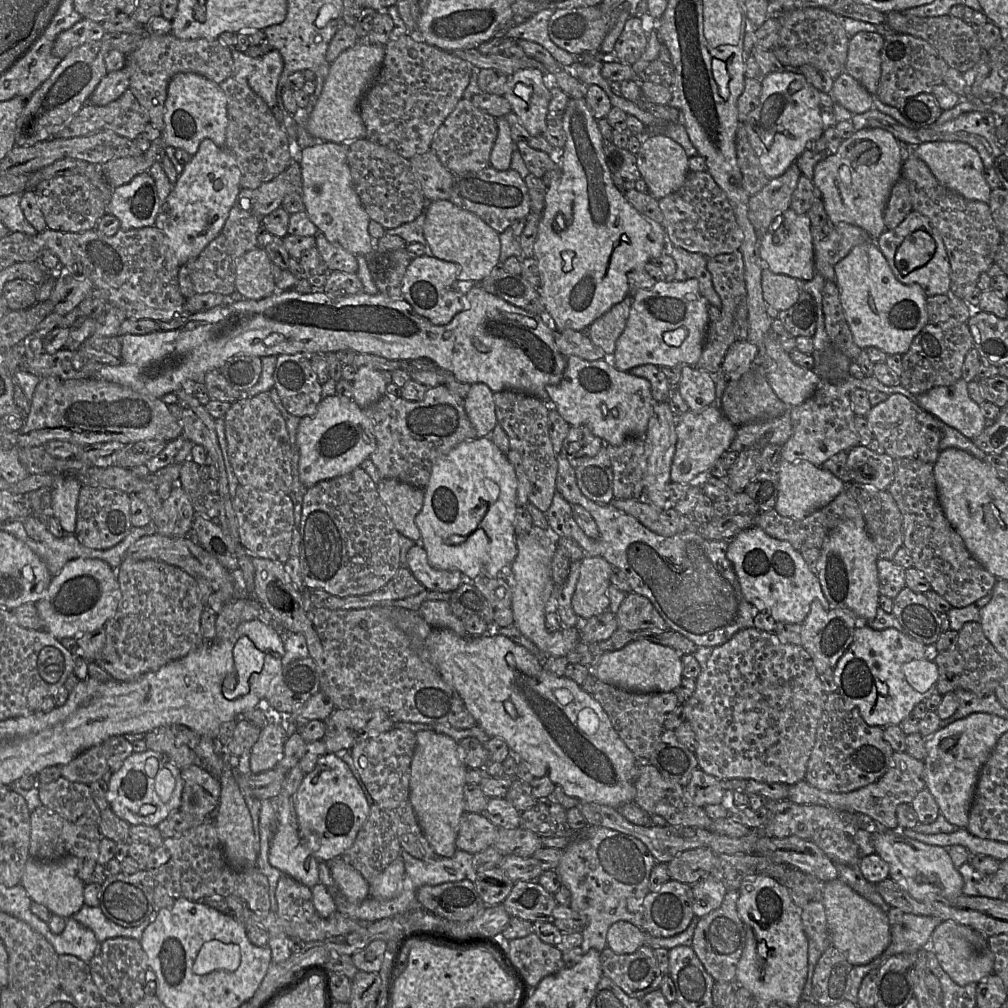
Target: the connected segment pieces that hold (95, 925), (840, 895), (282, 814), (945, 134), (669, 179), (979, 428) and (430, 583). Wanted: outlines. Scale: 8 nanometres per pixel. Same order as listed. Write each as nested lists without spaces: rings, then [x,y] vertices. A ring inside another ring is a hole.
[[[84,904],[72,917],[83,926],[92,930],[99,943],[116,937],[133,938],[140,942],[145,929],[154,921],[156,914],[157,912],[153,911],[152,914],[138,926],[124,927],[109,920],[99,907],[89,907]]]
[[[839,878],[825,883],[823,905],[832,945],[853,966],[872,962],[888,948],[891,942],[891,924],[887,913],[858,894]]]
[[[276,799],[277,828],[272,837],[269,863],[287,875],[312,888],[319,883],[319,860],[300,838],[297,826],[290,821],[289,801]]]
[[[875,107],[862,113],[853,114],[850,121],[841,121],[834,123],[837,134],[842,139],[848,139],[856,130],[864,128],[881,128],[891,134],[900,142],[911,147],[915,147],[925,142],[947,141],[964,142],[972,146],[979,153],[985,169],[992,168],[995,159],[1003,153],[1003,147],[1000,147],[996,137],[996,130],[1000,123],[999,116],[991,111],[974,111],[961,114],[957,118],[947,121],[941,125],[932,124],[925,128],[910,128],[902,125],[891,116],[882,113]]]
[[[662,132],[648,133],[641,140],[637,166],[650,194],[659,200],[679,190],[690,172],[683,147]]]
[[[960,378],[952,385],[934,387],[914,396],[922,409],[972,439],[983,431],[988,421],[980,406],[969,397],[967,384]]]
[[[416,543],[408,551],[407,567],[416,580],[429,590],[452,593],[462,585],[462,573],[432,566],[421,543]]]

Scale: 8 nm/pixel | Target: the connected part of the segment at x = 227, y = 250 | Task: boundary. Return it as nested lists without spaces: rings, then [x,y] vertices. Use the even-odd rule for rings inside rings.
[[[236,201],[218,236],[203,249],[198,257],[186,264],[195,293],[215,293],[232,297],[233,293],[236,293],[237,260],[248,251],[258,247],[258,235],[261,230],[261,220],[250,211],[240,208]]]

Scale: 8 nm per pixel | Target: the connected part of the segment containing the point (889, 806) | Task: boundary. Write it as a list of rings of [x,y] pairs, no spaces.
[[[895,752],[891,757],[889,770],[876,782],[847,793],[834,793],[819,790],[806,781],[789,785],[787,800],[796,804],[821,805],[838,811],[859,813],[873,820],[879,828],[899,829],[896,809],[900,804],[911,803],[917,794],[926,788],[924,761],[913,758],[906,752]]]

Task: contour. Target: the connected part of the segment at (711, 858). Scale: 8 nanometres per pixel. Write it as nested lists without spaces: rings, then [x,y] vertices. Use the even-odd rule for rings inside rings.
[[[706,847],[694,848],[680,853],[667,864],[671,879],[693,885],[711,875],[717,855]]]

